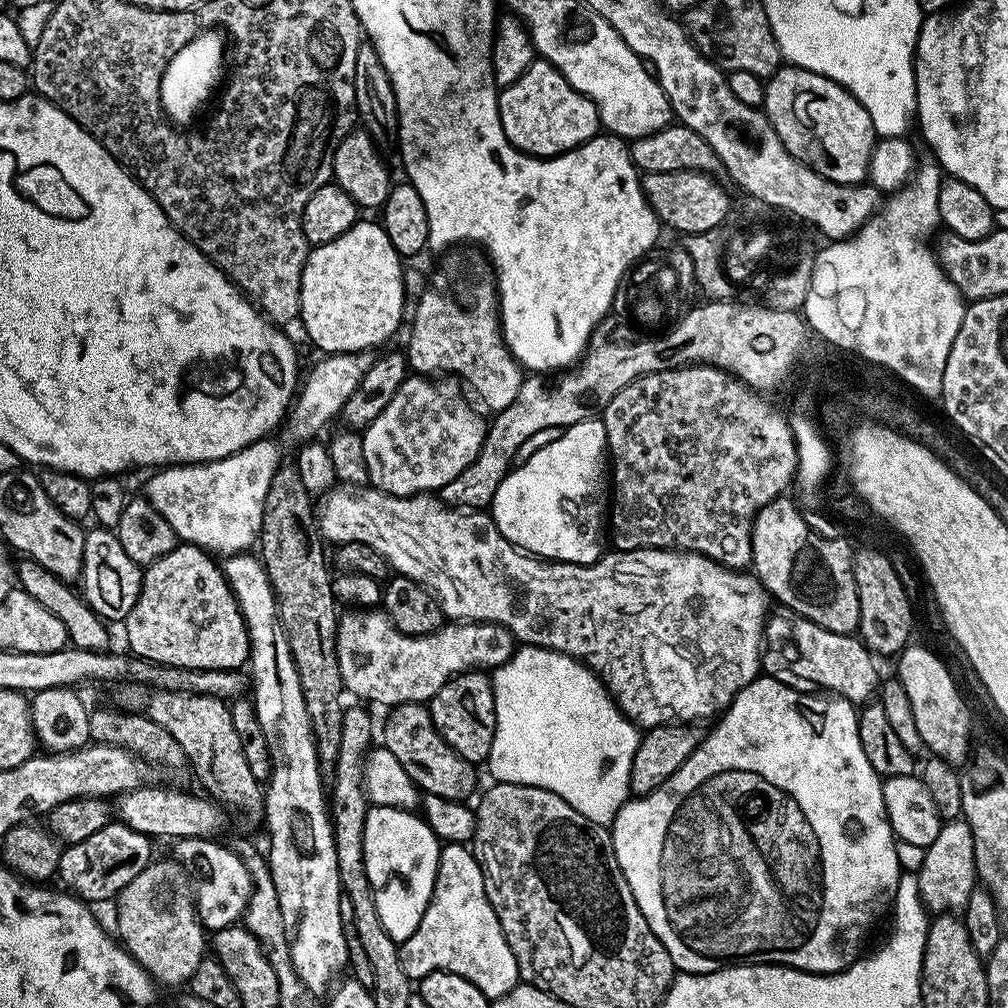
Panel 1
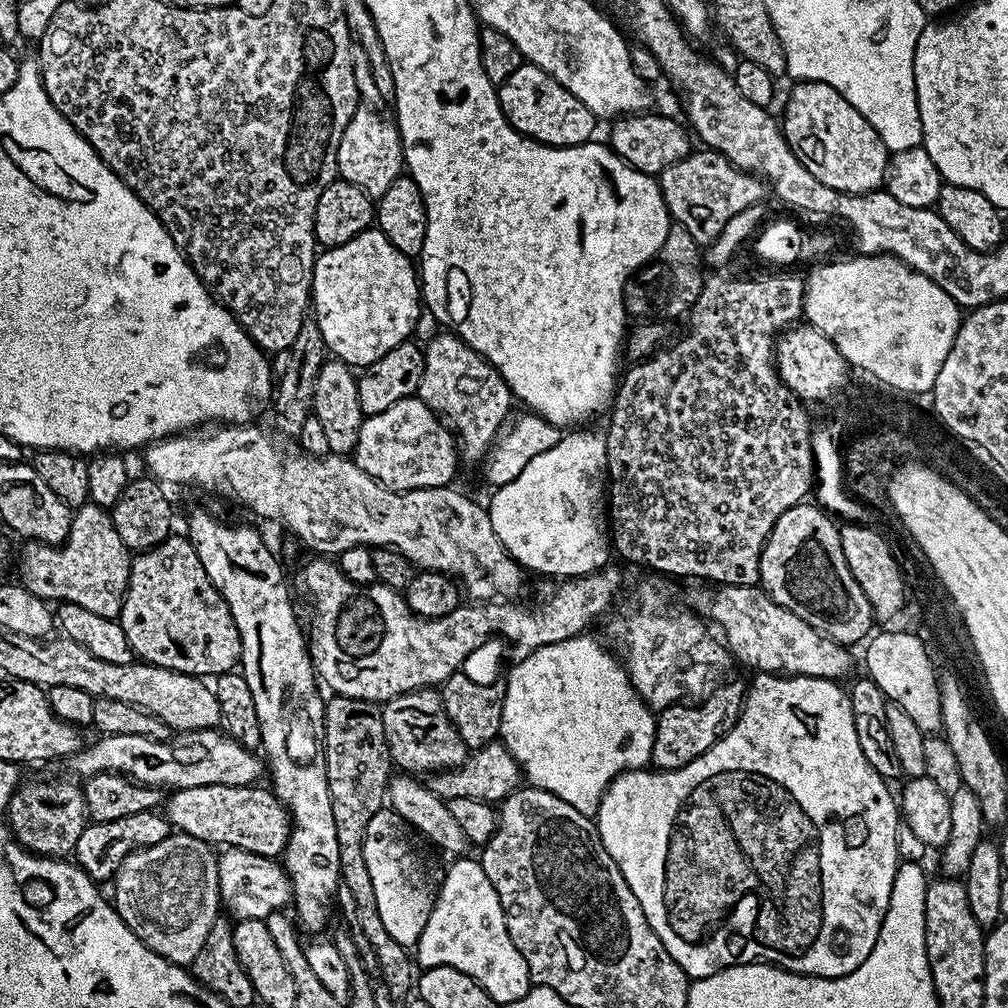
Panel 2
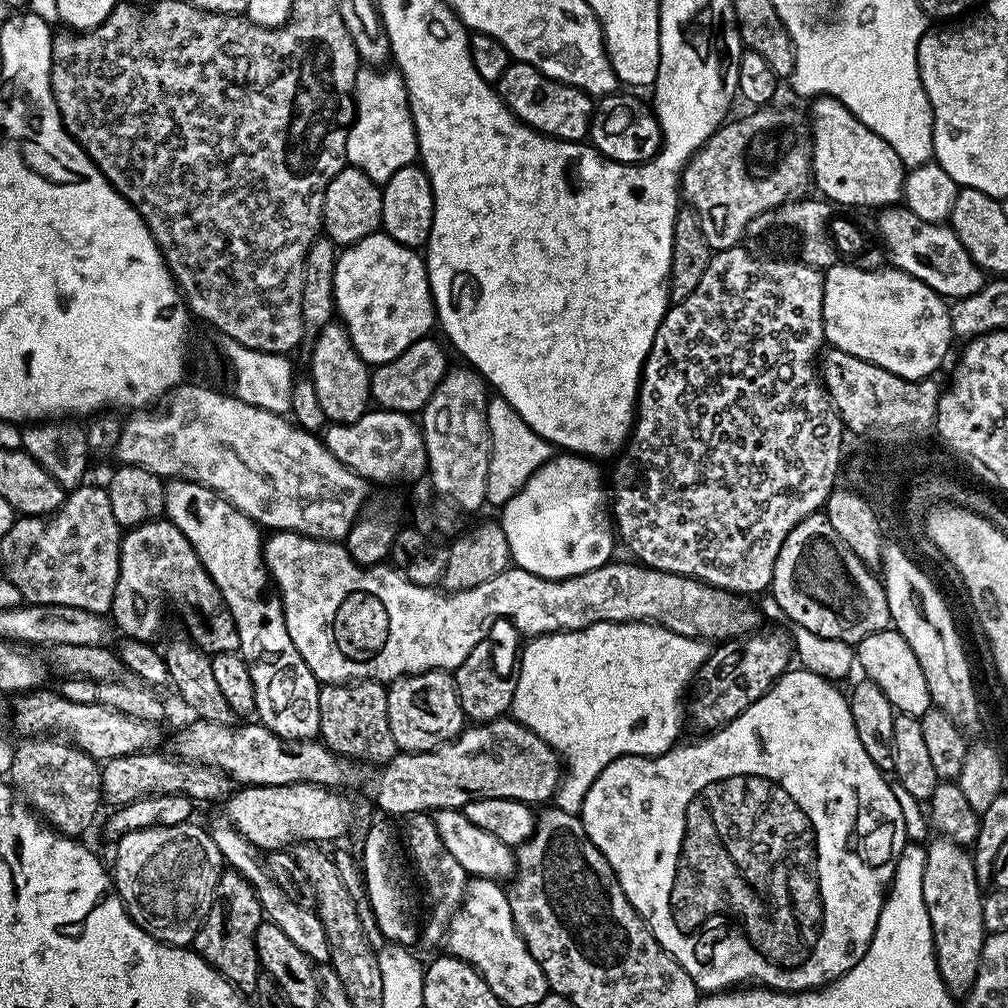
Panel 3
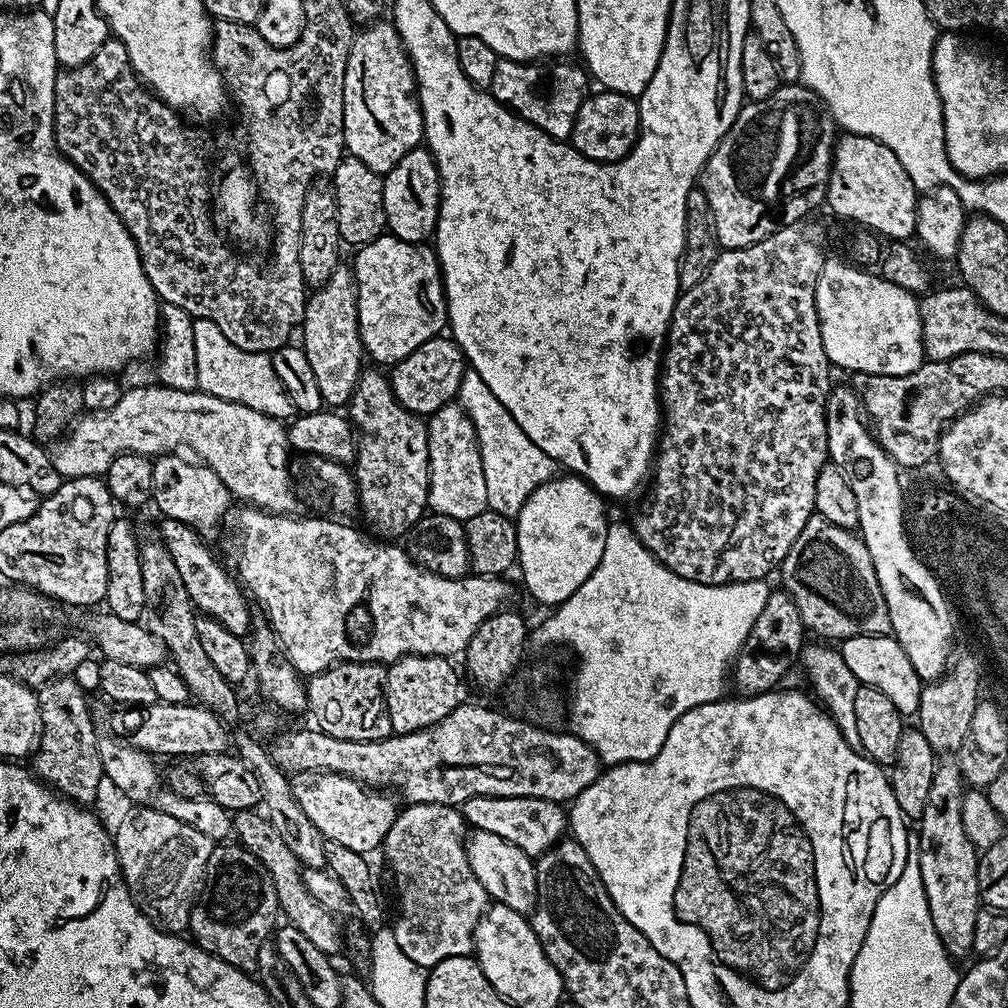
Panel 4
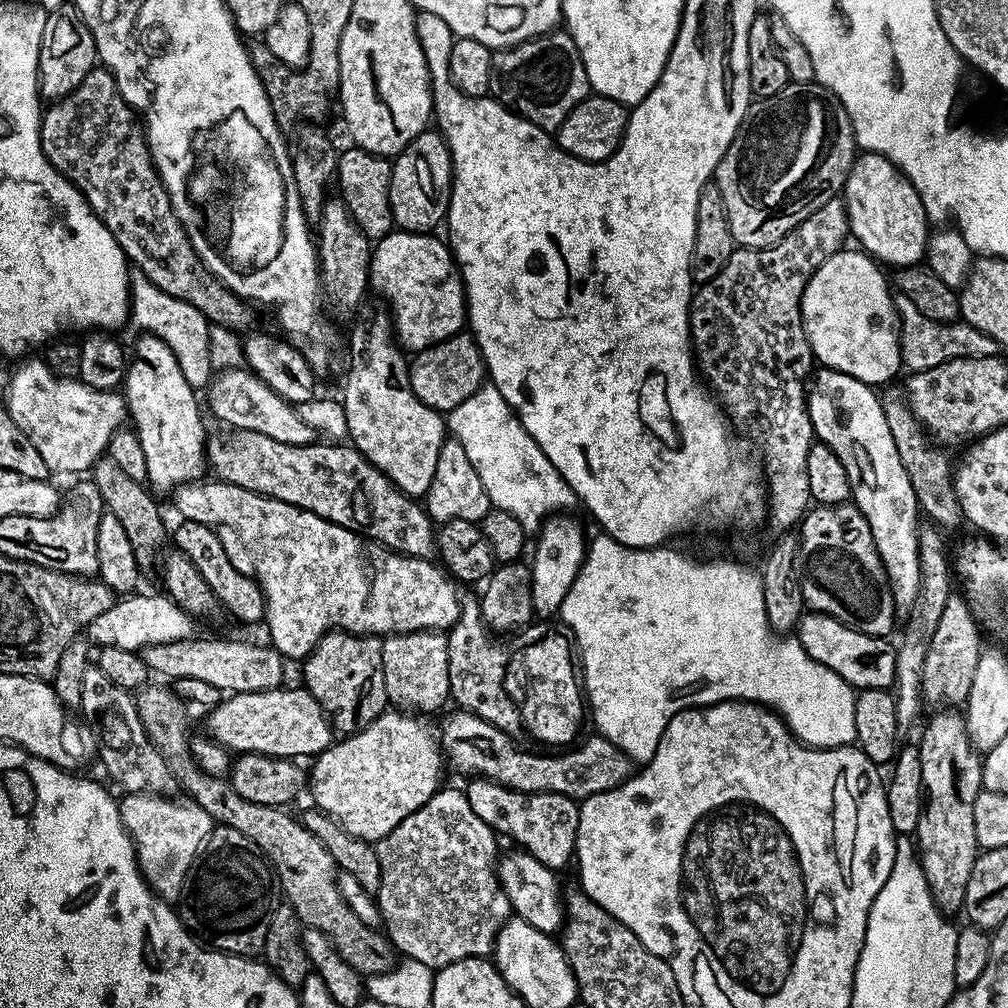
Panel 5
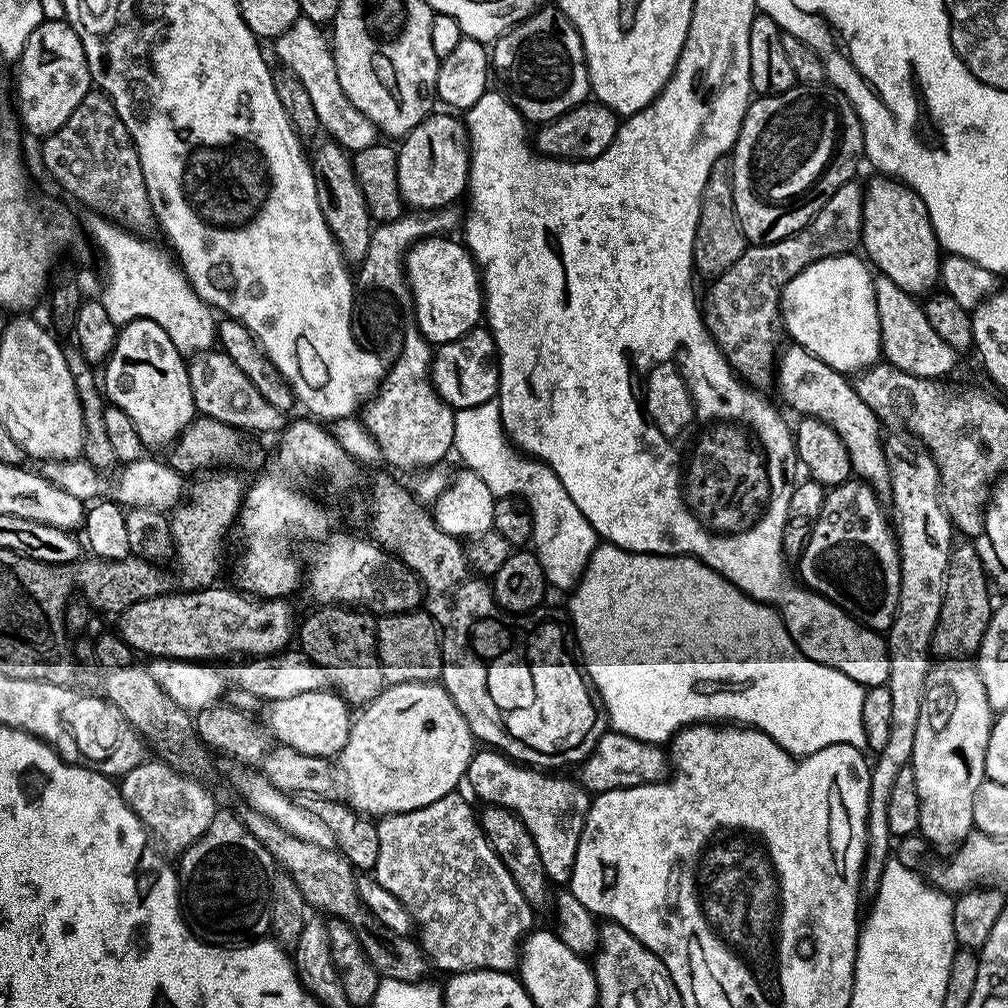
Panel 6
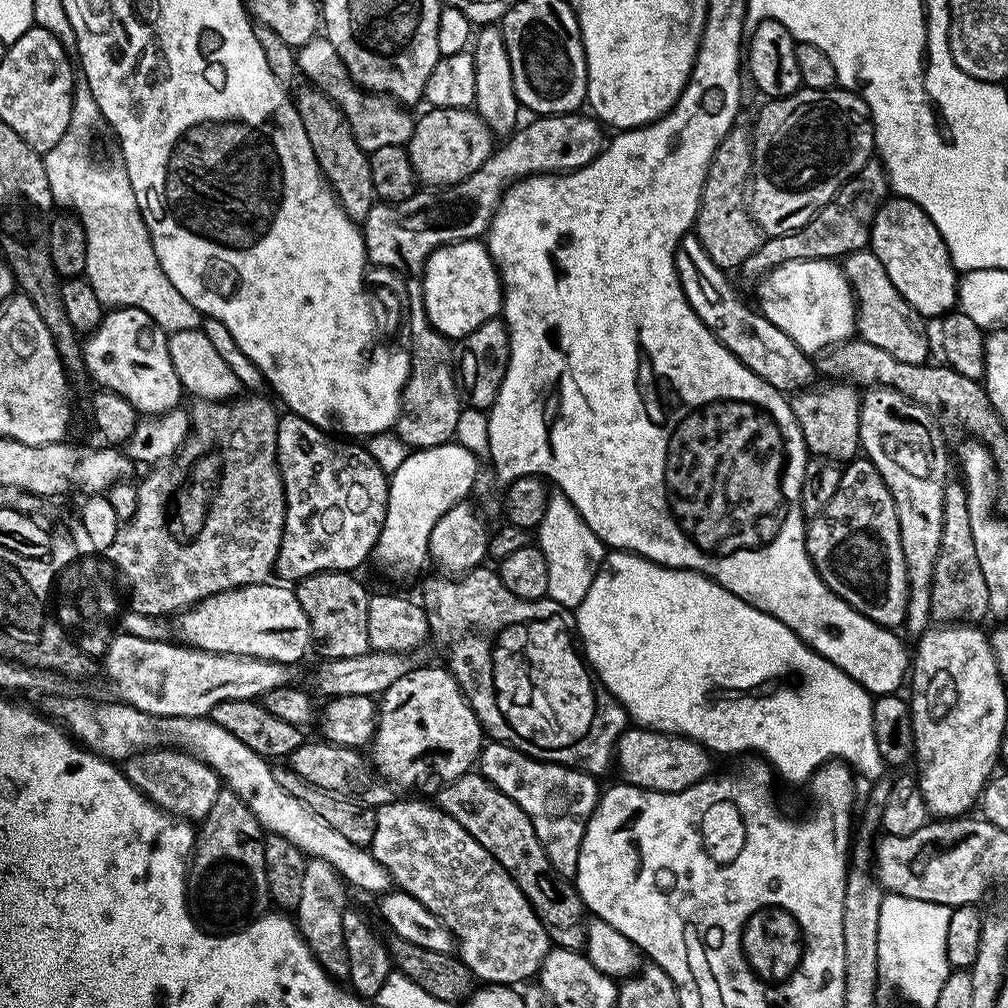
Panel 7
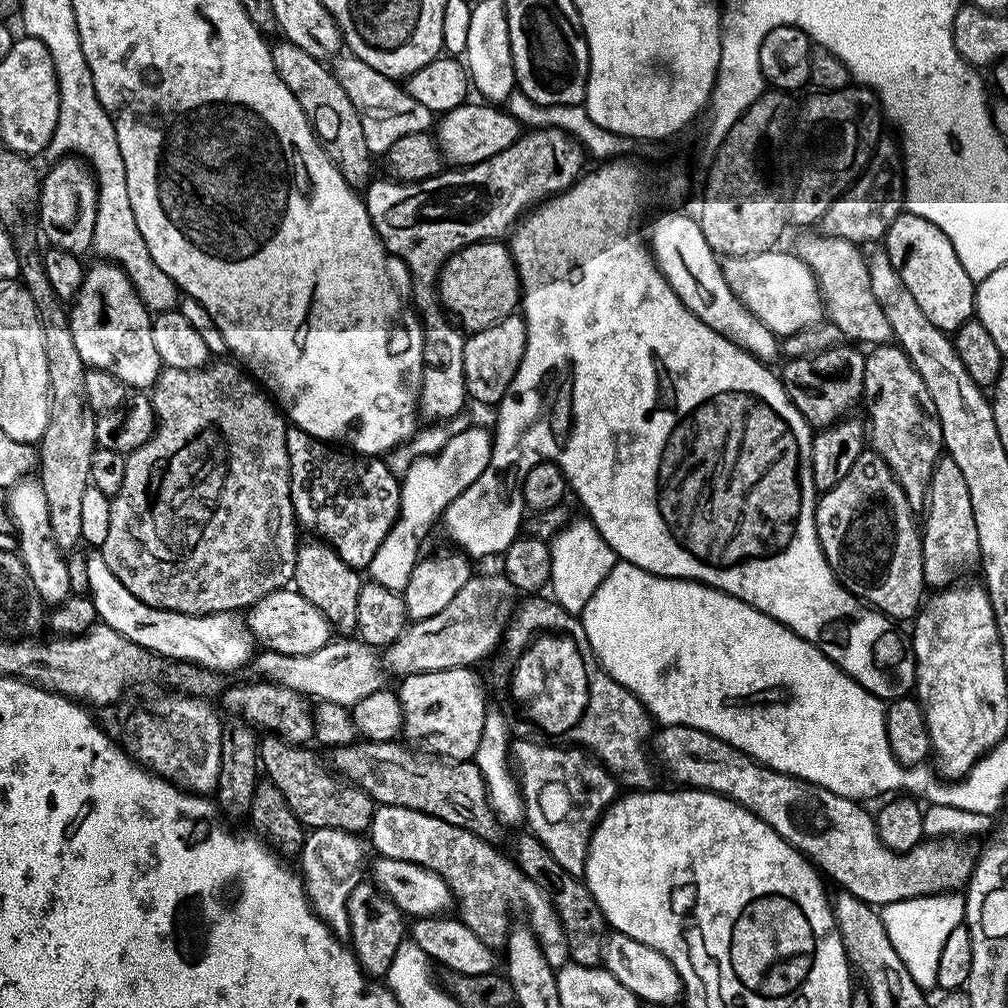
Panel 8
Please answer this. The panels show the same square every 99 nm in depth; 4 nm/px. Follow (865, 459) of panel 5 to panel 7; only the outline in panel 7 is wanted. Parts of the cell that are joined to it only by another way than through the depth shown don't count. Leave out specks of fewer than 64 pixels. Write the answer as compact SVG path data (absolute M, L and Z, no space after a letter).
M694 234L683 236L676 251L676 269L680 285L694 310L694 314L719 338L722 346L737 356L745 366L754 370L762 382L770 382L780 392L794 394L807 387L814 378L814 360L802 351L778 326L764 317L764 313L752 308L736 293L728 281L729 273L712 261L710 254L702 250L702 242Z

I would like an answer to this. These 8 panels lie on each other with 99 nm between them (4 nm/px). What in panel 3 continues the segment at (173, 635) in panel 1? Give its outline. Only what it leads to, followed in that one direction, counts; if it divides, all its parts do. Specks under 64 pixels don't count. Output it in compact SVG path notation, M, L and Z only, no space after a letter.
M166 518L151 520L140 524L137 528L127 529L120 538L120 573L114 586L114 602L110 620L117 629L124 631L123 635L130 640L155 641L156 631L160 628L160 600L168 599L176 607L178 615L184 619L188 627L187 635L194 641L196 647L207 654L220 652L235 653L240 646L238 626L210 574L206 574L206 566L194 554L194 546L186 542L186 534L178 530Z

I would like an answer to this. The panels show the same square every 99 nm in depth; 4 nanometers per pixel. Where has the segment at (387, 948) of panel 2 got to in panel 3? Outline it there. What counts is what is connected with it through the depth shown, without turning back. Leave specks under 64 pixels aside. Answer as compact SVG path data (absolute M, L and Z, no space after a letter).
M358 680L346 684L323 685L318 694L318 718L319 739L331 752L345 760L355 760L364 766L383 766L398 755L394 734L390 734L388 690L383 683Z

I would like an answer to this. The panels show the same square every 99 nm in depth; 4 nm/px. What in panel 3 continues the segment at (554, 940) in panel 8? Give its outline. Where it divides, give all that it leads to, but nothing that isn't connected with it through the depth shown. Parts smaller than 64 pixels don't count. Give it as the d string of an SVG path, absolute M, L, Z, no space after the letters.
M413 814L413 815L407 817L407 819L405 819L403 821L403 824L404 824L404 836L403 836L403 832L402 832L402 844L403 844L403 847L406 849L407 859L410 861L411 867L414 869L414 872L415 872L414 867L416 867L416 872L418 875L420 875L421 882L424 883L426 887L428 887L428 892L430 895L432 895L432 917L429 918L428 925L426 925L425 928L423 925L422 940L425 940L425 942L428 944L439 945L441 943L441 941L443 941L443 939L446 935L446 929L447 929L449 920L452 919L453 914L456 912L457 908L459 908L459 906L460 906L461 900L463 900L463 898L464 898L464 887L466 887L466 885L468 885L468 881L469 881L470 877L469 877L468 873L466 873L462 870L462 866L458 866L458 861L455 860L454 854L450 854L450 850L446 850L446 846L443 845L442 838L440 837L440 835L438 834L438 830L436 829L435 819L433 819L433 817L431 815Z

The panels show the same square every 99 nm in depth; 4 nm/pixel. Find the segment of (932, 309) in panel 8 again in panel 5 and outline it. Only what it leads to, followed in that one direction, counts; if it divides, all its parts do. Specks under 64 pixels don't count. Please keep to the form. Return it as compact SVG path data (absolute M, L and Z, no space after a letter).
M861 151L844 183L842 199L848 208L848 227L851 235L860 239L859 247L873 260L885 265L894 264L893 267L901 268L921 263L925 259L928 251L930 221L918 190L904 177L900 167L894 162L890 162L877 152Z

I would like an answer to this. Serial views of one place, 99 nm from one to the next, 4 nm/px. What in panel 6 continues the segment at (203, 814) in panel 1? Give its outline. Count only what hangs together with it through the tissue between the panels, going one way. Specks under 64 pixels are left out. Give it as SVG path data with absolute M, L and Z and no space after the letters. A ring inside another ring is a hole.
M402 682L401 684L388 684L372 701L359 709L358 715L352 721L350 738L346 742L344 749L340 751L338 772L342 777L343 791L345 793L348 791L346 803L349 808L354 808L356 811L364 813L365 816L373 818L393 816L394 814L402 814L404 811L418 810L422 806L430 806L430 802L438 802L438 798L446 798L446 794L455 792L461 787L459 784L462 784L462 781L467 777L473 751L474 737L470 726L466 722L466 718L462 718L462 710L458 710L458 706L454 706L454 698L450 698L450 694L444 689L443 683ZM408 752L420 752L420 757L417 760L412 760L412 756Z

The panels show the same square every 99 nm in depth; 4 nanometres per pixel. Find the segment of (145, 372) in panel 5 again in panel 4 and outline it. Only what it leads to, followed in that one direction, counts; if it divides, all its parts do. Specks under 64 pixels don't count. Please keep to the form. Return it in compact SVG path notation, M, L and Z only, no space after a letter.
M165 454L152 465L154 470L154 490L151 503L161 512L161 517L177 520L190 526L205 538L211 538L216 527L224 520L228 512L230 493L228 487L205 464L195 459L183 460L180 454Z

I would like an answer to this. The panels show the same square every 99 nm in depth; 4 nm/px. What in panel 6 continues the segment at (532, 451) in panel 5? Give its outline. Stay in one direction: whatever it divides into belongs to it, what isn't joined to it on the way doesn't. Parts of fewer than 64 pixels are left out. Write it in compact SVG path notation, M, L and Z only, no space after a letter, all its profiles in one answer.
M496 400L482 402L482 406L457 408L455 414L452 446L455 455L460 455L459 463L478 474L478 478L490 486L493 496L516 496L528 503L532 515L530 544L538 562L542 562L547 587L565 590L575 588L584 577L590 554L594 554L598 543L594 526L590 526L586 514L574 506L574 498L566 494L566 486L562 486L558 474L554 474L548 464L525 456L510 443L508 435L504 433L500 406Z

